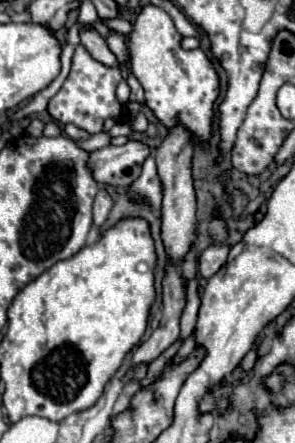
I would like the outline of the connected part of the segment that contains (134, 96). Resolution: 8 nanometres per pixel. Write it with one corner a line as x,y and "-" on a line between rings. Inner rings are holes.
130,73
129,78
126,79
131,88
129,101
136,101
140,104
145,103
144,90
139,81

